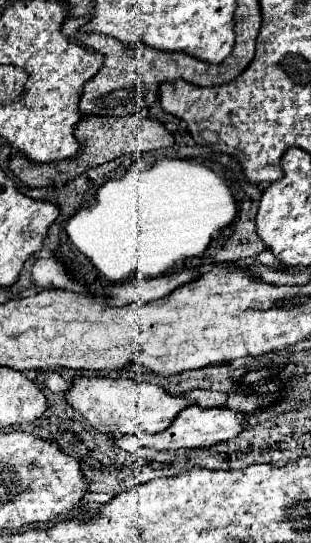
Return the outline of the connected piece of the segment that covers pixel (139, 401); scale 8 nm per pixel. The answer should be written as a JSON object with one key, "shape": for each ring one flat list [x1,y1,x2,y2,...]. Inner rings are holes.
{"shape":[[75,377,71,391,67,391,67,401,93,425,95,431,109,437,165,431,179,411,193,405,193,399,183,395,171,395,163,387,151,383,107,377]]}

